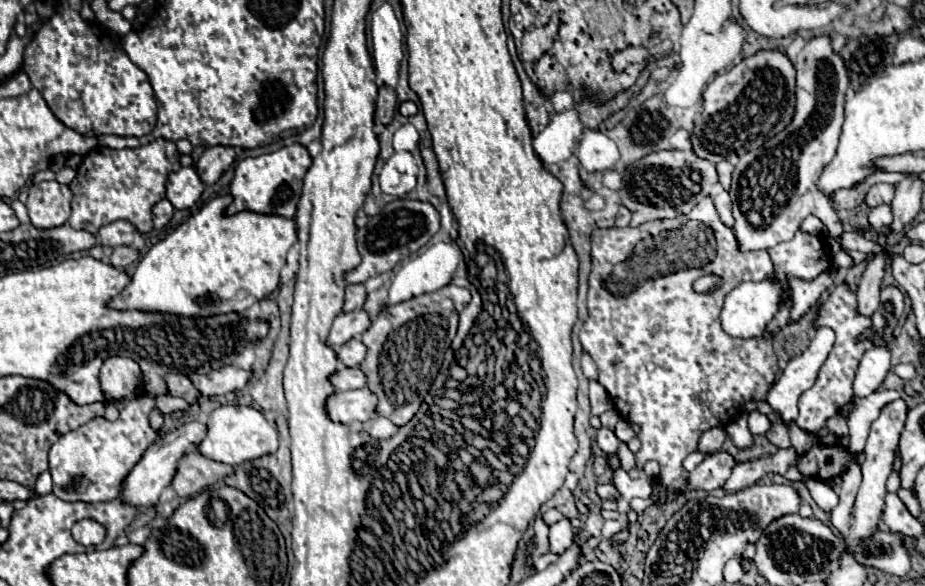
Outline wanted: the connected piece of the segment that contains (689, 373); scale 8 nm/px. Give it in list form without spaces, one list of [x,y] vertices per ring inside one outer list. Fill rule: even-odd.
[[[703,198],[699,202],[699,206],[695,206],[692,211],[691,214],[681,215],[675,219],[645,222],[635,228],[627,226],[627,228],[599,228],[599,230],[595,230],[595,234],[591,236],[591,242],[595,242],[595,250],[591,252],[593,270],[591,270],[591,278],[589,278],[591,292],[589,292],[589,300],[587,300],[589,318],[583,326],[583,330],[579,332],[583,352],[587,352],[595,360],[595,364],[599,368],[597,380],[609,392],[615,410],[619,412],[621,418],[625,418],[631,424],[639,424],[639,428],[641,428],[639,436],[637,436],[641,440],[641,450],[635,454],[637,468],[641,470],[643,464],[649,460],[659,462],[659,466],[661,466],[659,482],[663,486],[673,486],[673,484],[677,484],[677,480],[687,478],[687,470],[683,468],[683,460],[687,458],[687,454],[697,450],[697,442],[701,438],[699,436],[701,432],[715,428],[715,426],[725,426],[731,420],[735,420],[739,414],[743,414],[745,402],[767,398],[767,392],[773,386],[775,372],[777,372],[777,360],[775,360],[775,354],[771,348],[771,334],[787,324],[789,308],[791,308],[791,302],[787,300],[781,306],[781,310],[777,312],[775,320],[769,324],[767,332],[759,338],[737,340],[737,338],[727,336],[721,328],[721,322],[719,322],[723,296],[727,292],[731,292],[733,286],[737,286],[741,280],[763,280],[765,276],[771,276],[773,264],[769,260],[767,250],[755,250],[755,252],[741,252],[739,250],[733,230],[727,228],[719,220],[713,200]],[[705,274],[719,276],[721,284],[715,286],[715,290],[711,290],[711,292],[695,292],[693,282]]]

